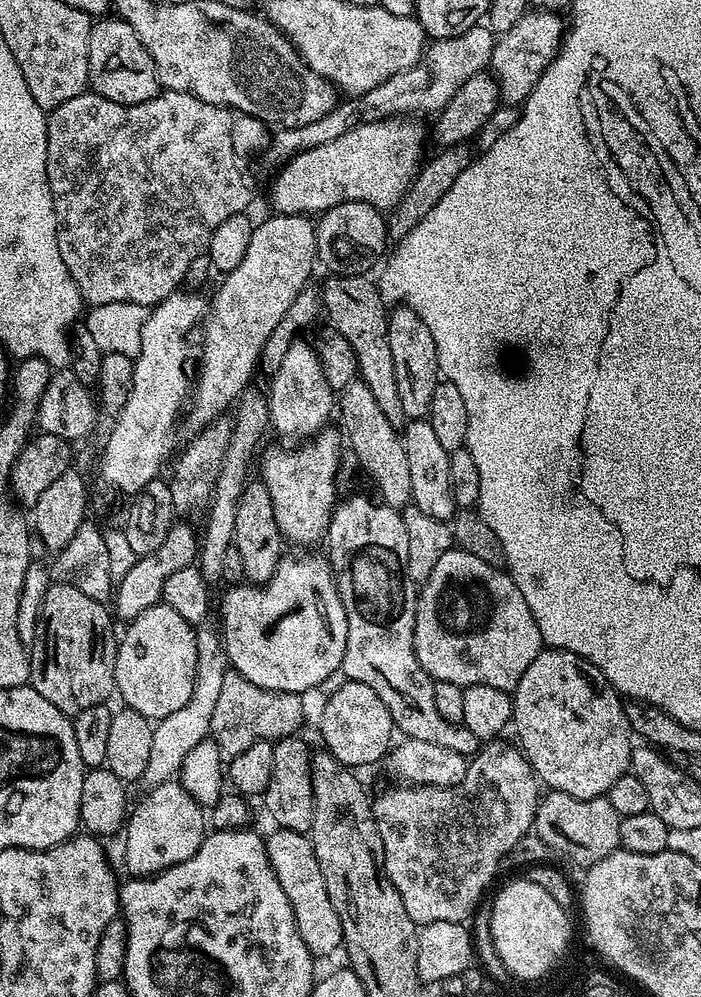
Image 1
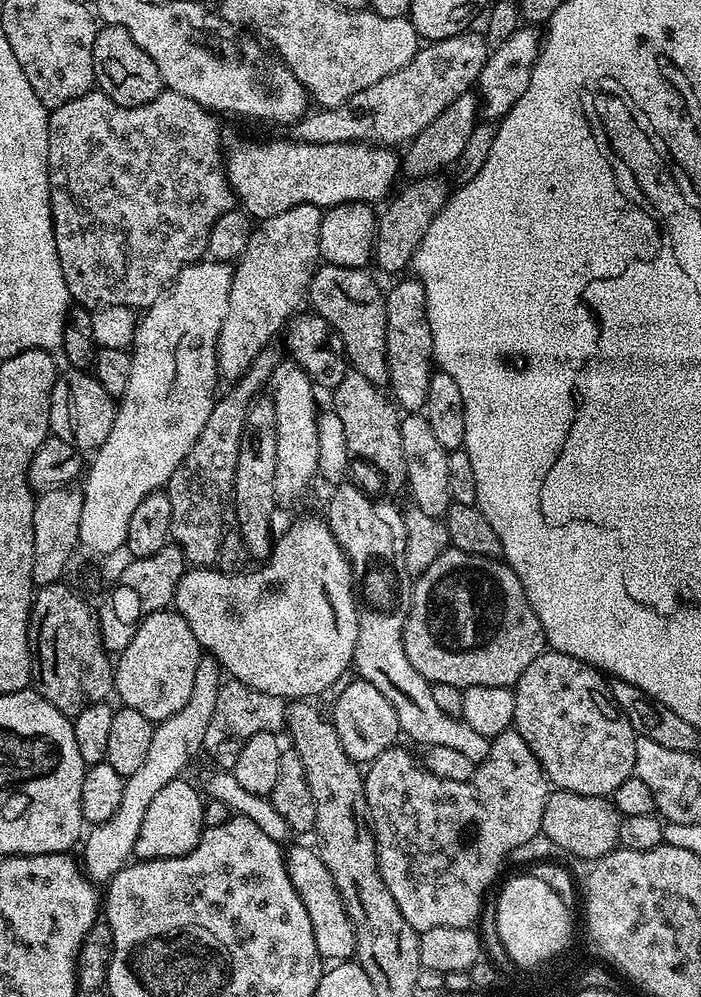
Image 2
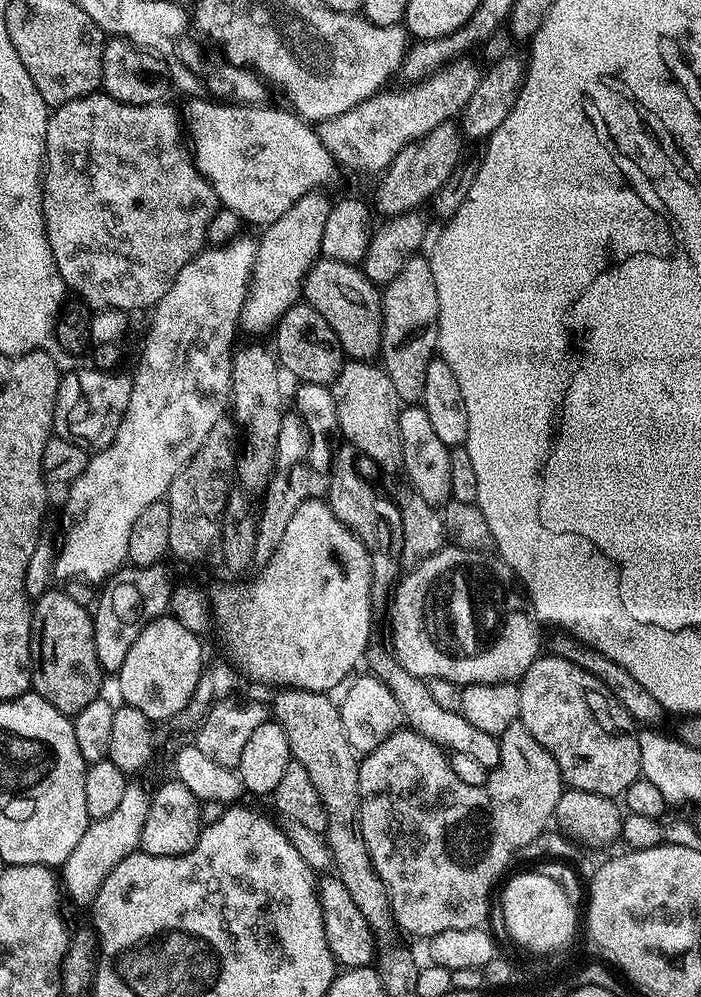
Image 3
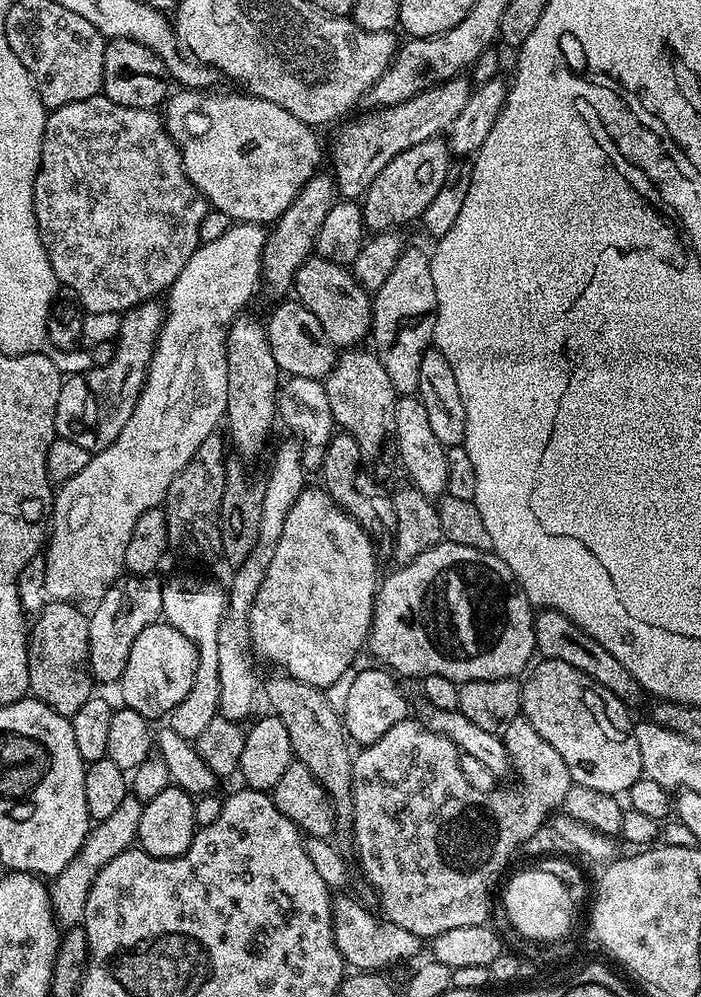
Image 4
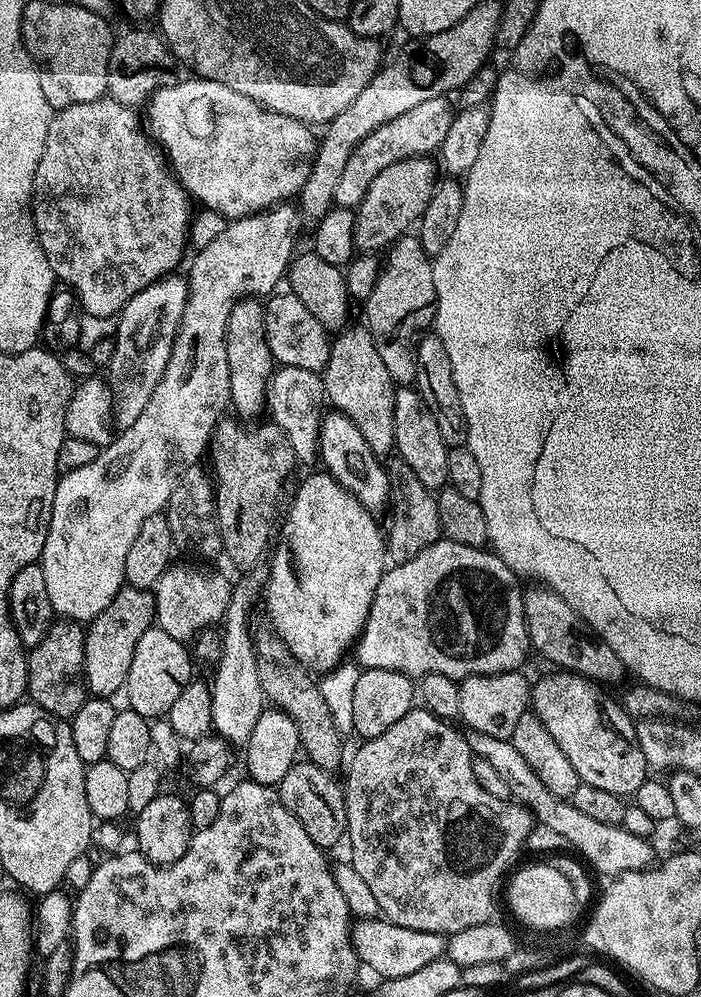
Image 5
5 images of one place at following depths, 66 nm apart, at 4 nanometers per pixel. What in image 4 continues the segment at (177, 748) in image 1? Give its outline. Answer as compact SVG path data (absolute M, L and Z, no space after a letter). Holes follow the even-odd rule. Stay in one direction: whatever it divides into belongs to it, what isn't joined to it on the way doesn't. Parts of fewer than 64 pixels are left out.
M130 794L122 798L122 803L110 814L110 818L93 823L88 830L88 836L84 839L84 844L72 861L51 881L50 895L52 898L52 912L56 916L56 923L61 929L67 930L75 928L83 921L84 910L86 908L86 898L90 894L90 886L94 882L97 874L104 869L107 864L118 854L128 851L137 843L138 822L142 822L142 810L144 804Z

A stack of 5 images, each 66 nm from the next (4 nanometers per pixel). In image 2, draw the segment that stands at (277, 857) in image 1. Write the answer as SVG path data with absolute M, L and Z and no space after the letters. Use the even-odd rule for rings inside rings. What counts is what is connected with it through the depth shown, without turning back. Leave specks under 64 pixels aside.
M306 846L289 847L285 853L285 860L292 885L298 891L298 896L310 915L315 945L318 946L321 959L339 962L353 957L356 949L356 931L349 922L344 903L334 885L333 875L327 870L319 853L313 847L312 849Z

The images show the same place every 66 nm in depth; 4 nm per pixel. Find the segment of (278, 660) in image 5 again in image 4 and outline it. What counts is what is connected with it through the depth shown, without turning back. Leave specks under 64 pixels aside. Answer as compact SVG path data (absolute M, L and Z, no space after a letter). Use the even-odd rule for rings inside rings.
M276 674L280 676L272 676L268 681L263 681L262 684L262 696L268 699L268 704L271 711L275 714L276 717L280 719L282 722L282 726L286 726L286 734L290 734L290 746L292 747L292 755L295 757L299 763L302 763L306 766L306 770L310 770L310 774L314 774L314 778L318 778L318 782L324 787L326 790L326 794L328 795L329 800L332 801L332 807L336 810L336 826L337 829L345 830L351 829L352 826L352 762L354 759L353 749L350 747L350 741L344 730L344 721L342 719L341 713L338 711L338 708L331 704L328 700L328 693L325 689L315 688L314 686L310 686L306 682L298 682L292 676L287 674Z

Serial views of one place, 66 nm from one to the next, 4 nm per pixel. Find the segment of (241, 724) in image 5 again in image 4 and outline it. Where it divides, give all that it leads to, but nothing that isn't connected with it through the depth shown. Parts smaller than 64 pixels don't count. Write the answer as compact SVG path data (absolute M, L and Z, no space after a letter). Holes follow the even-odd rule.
M289 438L276 452L276 461L272 464L272 473L268 481L262 484L264 501L262 502L262 522L258 522L258 542L254 542L254 550L244 559L242 564L235 565L232 576L232 589L227 589L227 611L217 634L218 644L218 678L220 679L219 715L227 721L244 722L252 712L252 703L258 700L258 680L252 669L254 653L252 639L248 633L248 615L252 609L254 598L262 586L262 578L266 578L266 570L270 570L270 562L274 558L274 550L278 550L278 542L282 538L282 530L286 527L286 517L290 514L290 506L298 502L306 487L306 471L300 453L300 441Z

